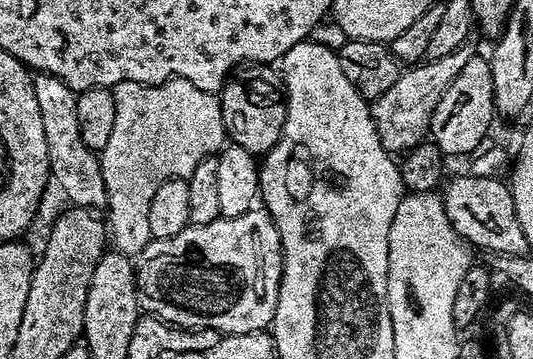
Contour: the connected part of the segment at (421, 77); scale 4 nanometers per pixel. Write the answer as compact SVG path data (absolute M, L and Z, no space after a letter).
M464 46L438 60L426 59L416 66L406 67L395 86L391 86L387 94L372 101L373 121L379 138L389 153L410 152L415 145L422 143L429 136L429 123L435 114L435 106L439 106L439 98L447 94L447 86L451 86L451 82L459 78L459 70L463 70L463 66L467 66L467 62L475 55L474 49L470 48Z

